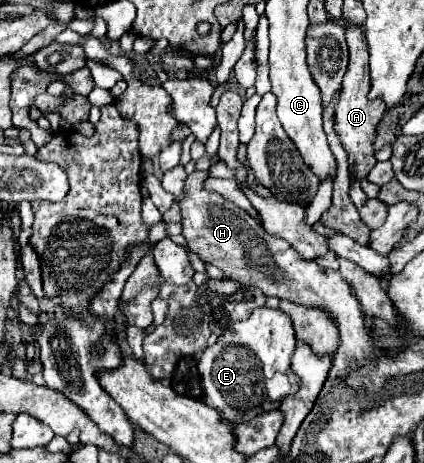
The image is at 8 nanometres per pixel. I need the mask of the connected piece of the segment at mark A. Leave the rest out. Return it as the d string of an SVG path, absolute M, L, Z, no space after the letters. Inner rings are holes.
M347 21L345 37L347 37L347 45L349 45L349 65L347 65L347 73L343 79L343 91L339 95L339 103L335 107L335 131L337 131L345 151L349 155L351 169L357 175L357 179L351 183L349 195L351 195L355 207L361 209L363 203L367 201L367 197L365 197L363 189L359 187L359 179L367 177L369 171L377 163L375 149L373 149L373 137L377 131L377 123L385 115L385 103L383 103L383 99L369 99L369 89L371 89L371 83L369 83L369 47L365 43L363 27L357 27L357 25Z

